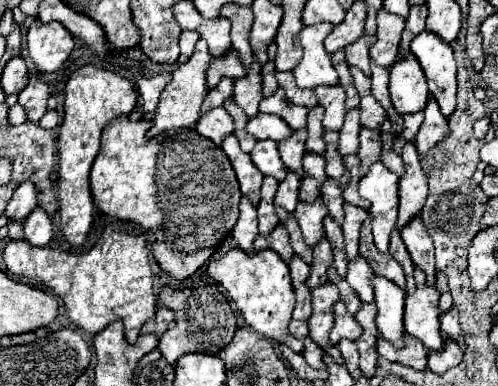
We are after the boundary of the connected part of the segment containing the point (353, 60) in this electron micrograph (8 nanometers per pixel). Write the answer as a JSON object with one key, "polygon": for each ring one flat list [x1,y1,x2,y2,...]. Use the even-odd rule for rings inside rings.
{"polygon":[[363,34,355,44,351,44,351,48,345,48,345,56,347,56,349,66,357,66,367,76,371,76,371,68,369,68,369,64,371,64,369,48,373,46,373,40,375,40,375,36]]}

